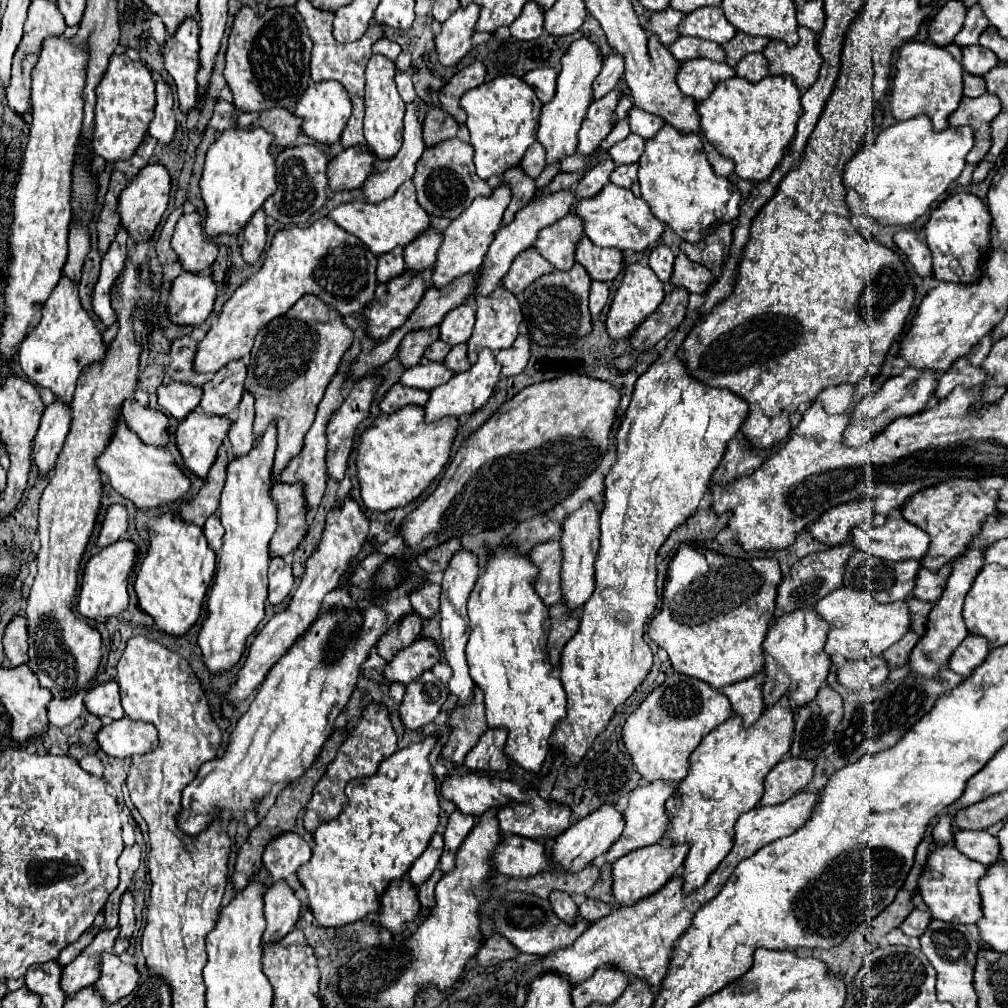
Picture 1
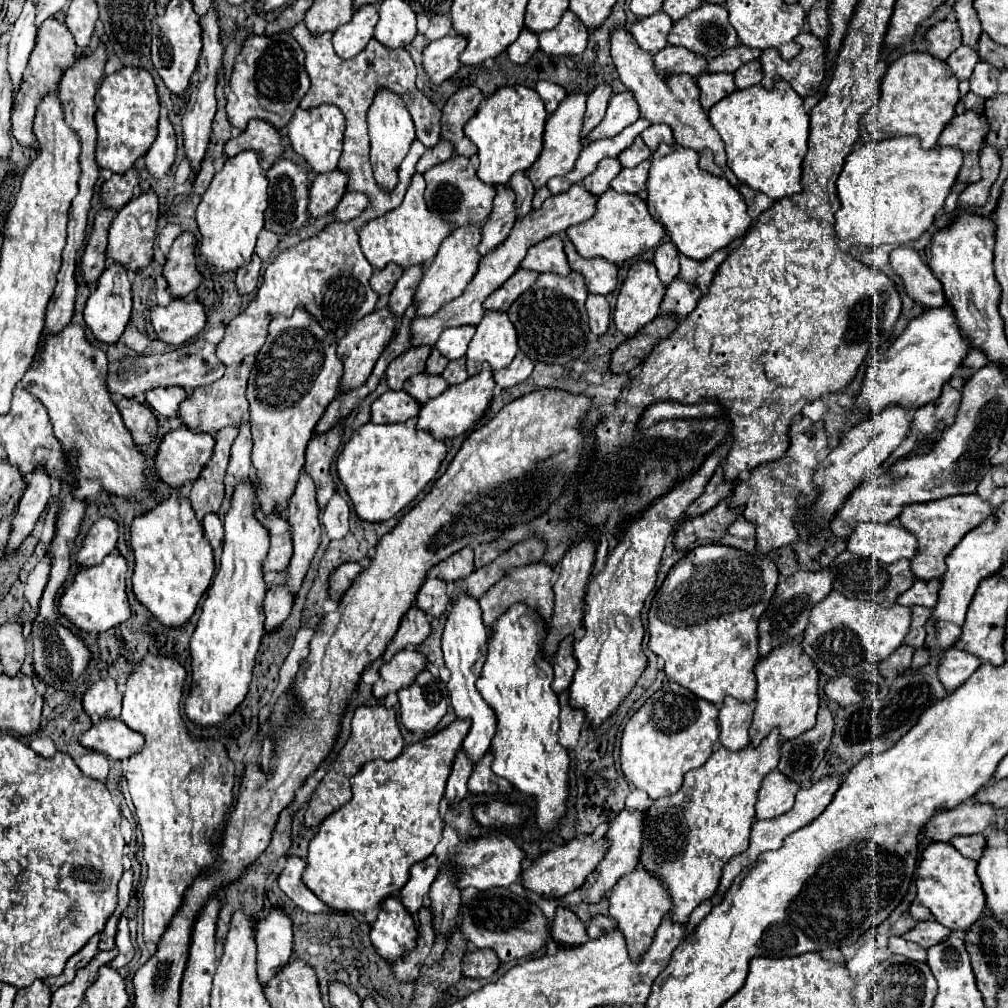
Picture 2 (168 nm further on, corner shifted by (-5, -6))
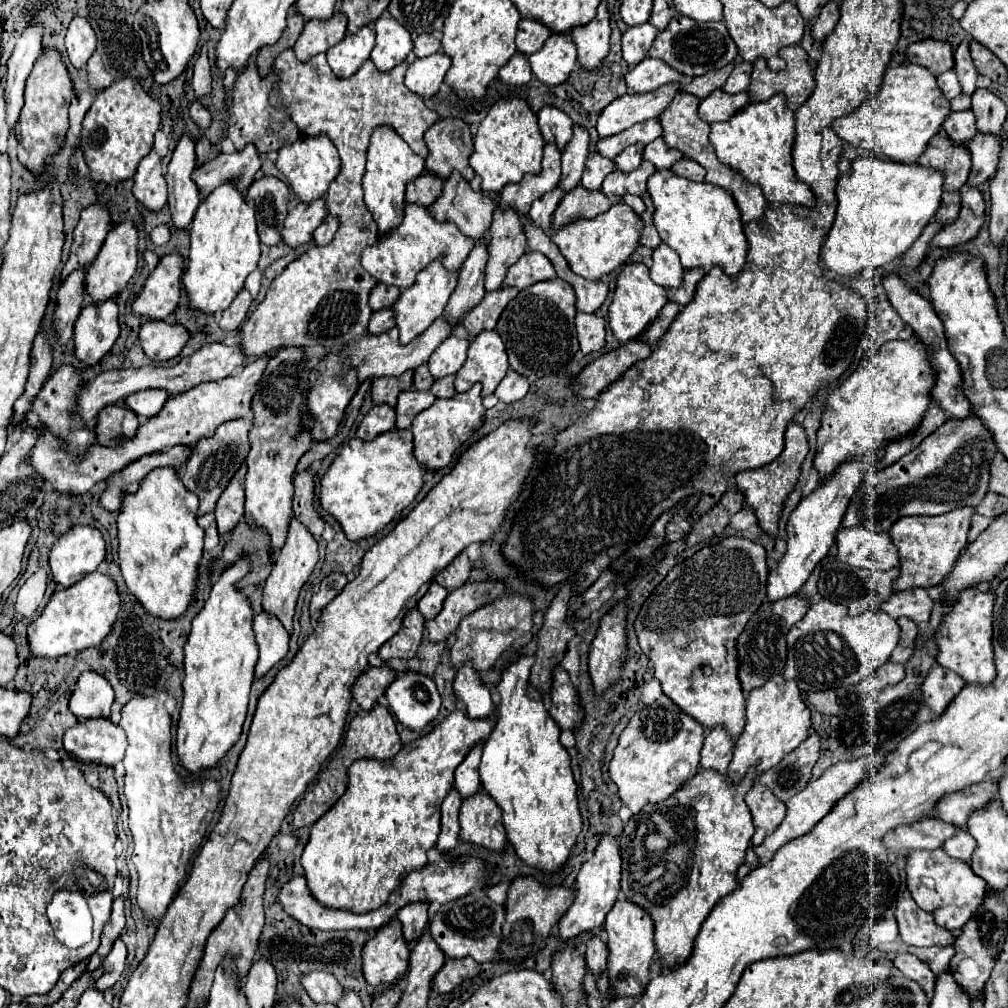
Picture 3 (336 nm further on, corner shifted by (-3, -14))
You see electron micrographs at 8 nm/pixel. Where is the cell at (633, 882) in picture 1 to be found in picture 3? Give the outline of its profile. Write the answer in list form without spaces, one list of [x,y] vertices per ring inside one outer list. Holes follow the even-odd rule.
[[[618,900],[606,916],[604,930],[608,932],[608,982],[616,996],[638,998],[650,982],[650,964],[656,960],[652,942],[652,918],[628,900]]]

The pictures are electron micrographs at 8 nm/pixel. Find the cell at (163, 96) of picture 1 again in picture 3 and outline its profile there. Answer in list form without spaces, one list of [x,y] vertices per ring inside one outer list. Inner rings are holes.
[[[150,152],[136,170],[132,194],[136,200],[150,212],[160,212],[166,206],[166,182],[162,170],[162,158],[156,152]]]

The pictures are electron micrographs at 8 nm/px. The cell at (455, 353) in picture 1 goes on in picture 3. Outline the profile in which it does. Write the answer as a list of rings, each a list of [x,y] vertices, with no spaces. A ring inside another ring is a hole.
[[[446,376],[444,380],[436,380],[430,388],[430,392],[436,396],[436,398],[450,398],[456,394],[454,390],[454,376]]]

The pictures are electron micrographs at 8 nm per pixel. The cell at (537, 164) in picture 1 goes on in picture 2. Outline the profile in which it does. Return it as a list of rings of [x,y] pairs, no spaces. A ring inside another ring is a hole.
[[[518,172],[514,174],[514,178],[510,178],[508,186],[516,192],[516,214],[518,218],[522,218],[524,214],[530,212],[532,208],[532,198],[534,198],[534,186],[530,182],[530,178],[526,176],[526,172]]]

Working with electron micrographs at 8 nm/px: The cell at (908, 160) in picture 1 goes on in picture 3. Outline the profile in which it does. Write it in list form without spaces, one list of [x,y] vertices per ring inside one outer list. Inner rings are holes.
[[[878,156],[856,158],[852,162],[852,172],[840,178],[836,186],[836,198],[838,198],[836,220],[820,250],[820,260],[824,262],[824,268],[834,270],[838,276],[854,276],[866,268],[880,268],[902,256],[922,234],[926,224],[934,218],[940,206],[942,184],[944,178],[940,178],[936,170],[928,170],[914,164],[906,166]]]

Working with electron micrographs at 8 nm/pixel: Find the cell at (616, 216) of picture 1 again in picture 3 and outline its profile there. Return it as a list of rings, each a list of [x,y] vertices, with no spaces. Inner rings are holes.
[[[616,204],[592,220],[580,218],[562,226],[550,236],[550,240],[558,246],[562,256],[568,260],[574,274],[588,280],[598,280],[628,260],[628,256],[638,246],[640,230],[642,230],[640,216],[634,214],[626,204]]]

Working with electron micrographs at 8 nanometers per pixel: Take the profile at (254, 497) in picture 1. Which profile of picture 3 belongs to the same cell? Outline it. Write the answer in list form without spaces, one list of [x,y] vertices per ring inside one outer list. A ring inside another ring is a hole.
[[[242,558],[222,572],[220,580],[212,586],[210,598],[206,600],[204,608],[194,618],[192,632],[184,646],[184,702],[178,720],[176,754],[180,764],[188,772],[214,768],[236,744],[246,720],[248,696],[254,676],[262,678],[288,652],[288,632],[280,626],[280,622],[264,612],[254,618],[248,598],[242,596],[234,586],[240,578],[248,574],[248,570],[250,566]]]

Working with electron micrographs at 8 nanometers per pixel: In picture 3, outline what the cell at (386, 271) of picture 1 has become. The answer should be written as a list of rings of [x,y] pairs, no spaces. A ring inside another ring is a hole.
[[[378,284],[372,294],[370,294],[370,308],[376,312],[376,310],[382,310],[382,308],[388,308],[392,306],[400,296],[400,290],[396,286],[384,286],[384,284]]]

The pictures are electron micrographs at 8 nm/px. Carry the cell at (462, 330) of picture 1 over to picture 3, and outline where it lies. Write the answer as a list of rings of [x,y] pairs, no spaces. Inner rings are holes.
[[[450,334],[436,352],[428,358],[428,370],[434,378],[444,378],[450,374],[456,374],[462,368],[462,362],[466,360],[466,350],[468,350],[468,340],[458,338]]]

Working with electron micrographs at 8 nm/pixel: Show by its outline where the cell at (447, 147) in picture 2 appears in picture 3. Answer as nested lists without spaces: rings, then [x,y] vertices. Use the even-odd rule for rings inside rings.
[[[424,172],[420,178],[412,180],[406,186],[406,204],[418,204],[426,208],[434,204],[440,194],[442,194],[442,180]]]

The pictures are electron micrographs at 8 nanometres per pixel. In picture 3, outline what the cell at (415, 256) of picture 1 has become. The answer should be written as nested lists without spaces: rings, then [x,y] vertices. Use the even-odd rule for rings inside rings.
[[[384,308],[384,310],[378,310],[372,314],[370,318],[370,324],[368,324],[368,334],[376,336],[376,334],[384,334],[386,330],[394,328],[394,314],[392,314],[392,308]]]

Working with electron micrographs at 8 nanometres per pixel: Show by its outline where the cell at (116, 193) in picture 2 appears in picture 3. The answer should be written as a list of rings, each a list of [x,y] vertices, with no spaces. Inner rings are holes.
[[[100,202],[92,204],[82,212],[74,228],[74,242],[70,248],[70,258],[60,274],[60,282],[64,282],[74,270],[88,266],[96,258],[108,230],[110,230],[110,212],[104,204]]]

